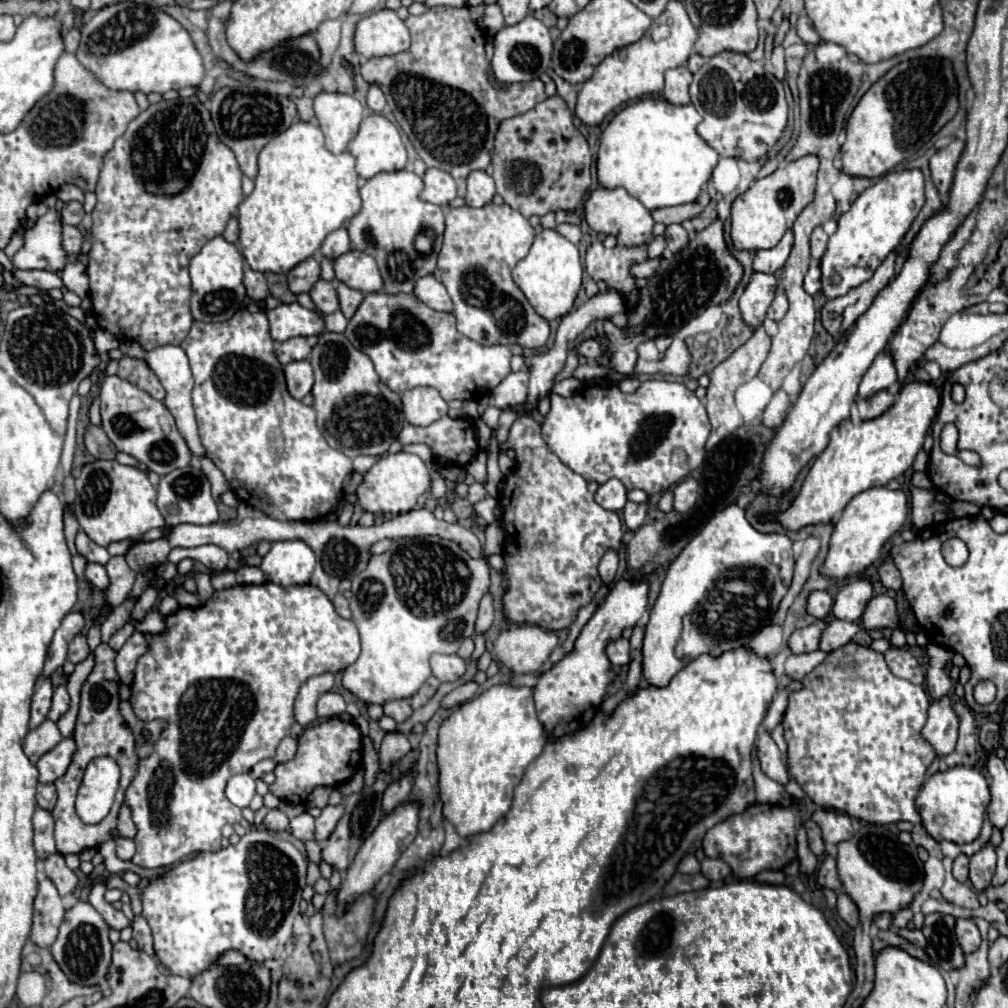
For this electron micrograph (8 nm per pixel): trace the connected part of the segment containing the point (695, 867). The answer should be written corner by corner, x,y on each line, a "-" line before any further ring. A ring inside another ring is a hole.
686,855
686,857
680,861
678,871
687,875
700,873
700,863
698,863
698,859
696,859
694,855

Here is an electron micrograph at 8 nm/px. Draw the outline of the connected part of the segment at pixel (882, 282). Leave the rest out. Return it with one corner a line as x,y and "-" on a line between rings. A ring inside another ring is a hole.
892,251
892,255
888,255
888,259
884,259
884,263
874,271
872,279
868,279
860,287
854,287
846,295
828,301
822,307
822,325
836,341
848,331
848,327
852,327
856,323
856,319
860,315
864,315
870,309
876,295
892,281
896,257
898,257
898,253
-
830,311
840,313
840,317
836,321
828,321

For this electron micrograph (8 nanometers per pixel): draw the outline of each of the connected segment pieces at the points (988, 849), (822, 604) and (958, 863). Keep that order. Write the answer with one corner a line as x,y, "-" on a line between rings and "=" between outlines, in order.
986,843
978,853
970,857
970,883
976,891
984,891
996,869
996,851
992,843
=
812,591
808,597
806,611
810,615
814,615
816,619
826,619
832,611
832,603
834,603
834,599
828,591
=
960,853
956,859
954,859
954,877
960,881
960,883
968,883
968,857
964,853

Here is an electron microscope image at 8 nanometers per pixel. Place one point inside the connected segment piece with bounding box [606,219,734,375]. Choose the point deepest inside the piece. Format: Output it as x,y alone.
694,278

